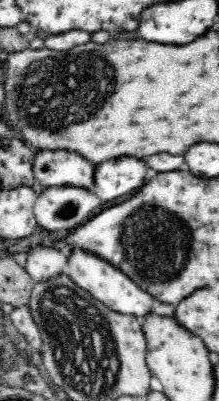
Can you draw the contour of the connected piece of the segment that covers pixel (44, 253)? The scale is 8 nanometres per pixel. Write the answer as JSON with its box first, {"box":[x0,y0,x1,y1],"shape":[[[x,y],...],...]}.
{"box":[24,246,68,282],"shape":[[[37,246],[28,252],[27,266],[24,270],[31,275],[34,282],[52,279],[65,272],[68,258],[58,246]]]}

